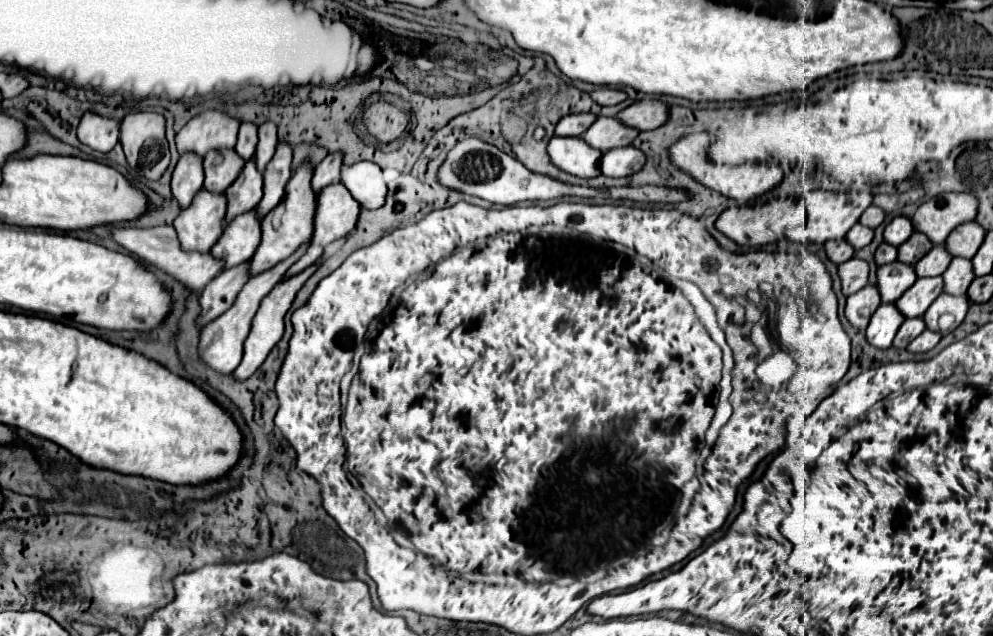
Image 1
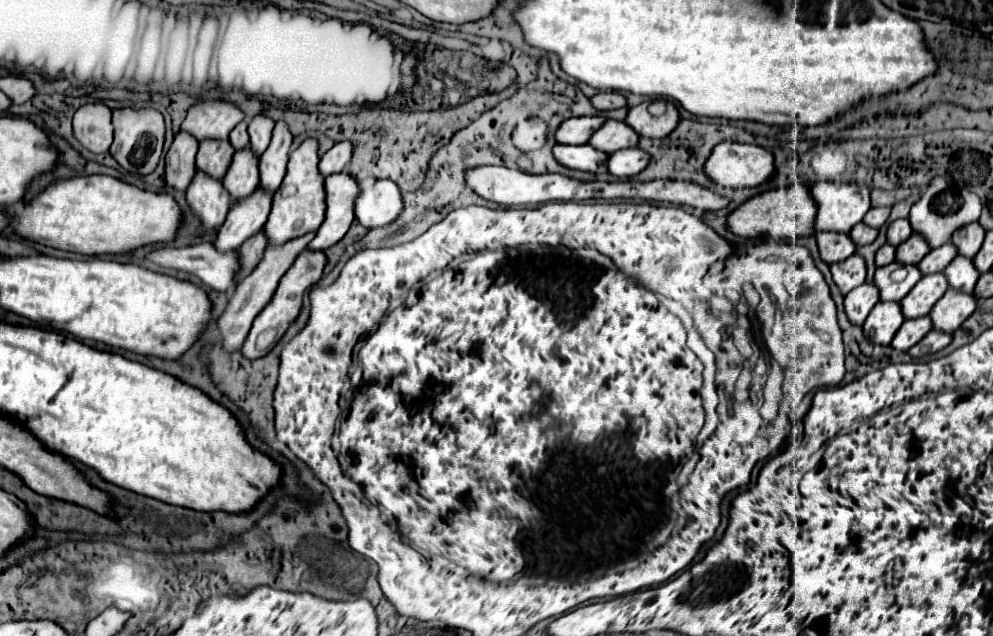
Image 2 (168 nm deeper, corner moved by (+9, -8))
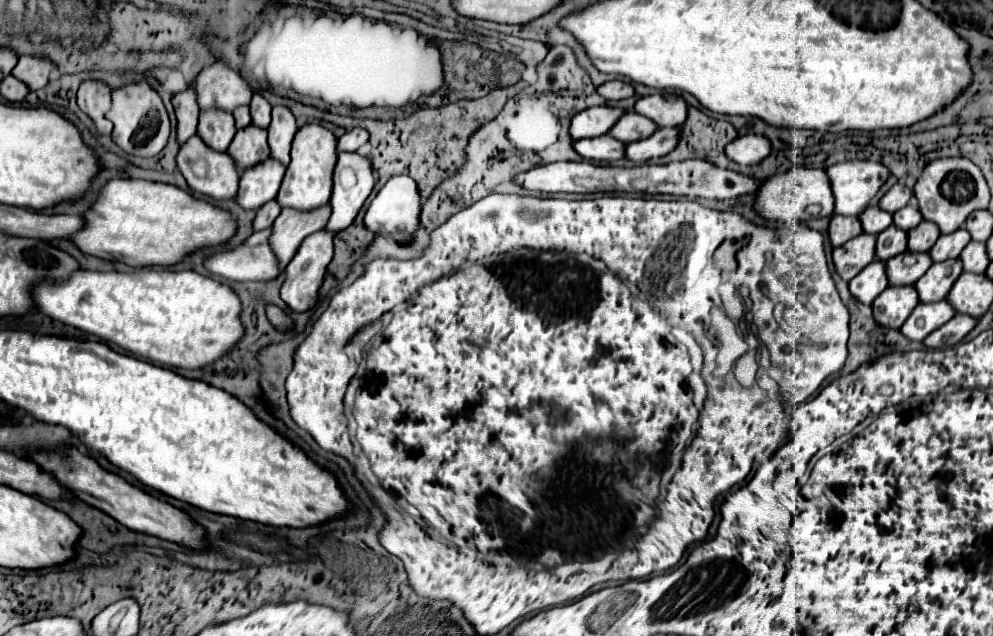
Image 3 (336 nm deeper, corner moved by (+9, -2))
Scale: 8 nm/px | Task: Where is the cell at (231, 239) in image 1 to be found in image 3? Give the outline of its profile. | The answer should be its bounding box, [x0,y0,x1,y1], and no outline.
[235,160,285,210]

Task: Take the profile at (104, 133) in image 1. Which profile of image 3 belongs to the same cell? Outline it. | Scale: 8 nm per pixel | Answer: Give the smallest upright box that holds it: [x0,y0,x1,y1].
[77,82,113,136]

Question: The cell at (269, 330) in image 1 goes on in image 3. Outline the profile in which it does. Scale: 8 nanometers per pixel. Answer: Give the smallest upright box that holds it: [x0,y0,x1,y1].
[281,230,333,312]

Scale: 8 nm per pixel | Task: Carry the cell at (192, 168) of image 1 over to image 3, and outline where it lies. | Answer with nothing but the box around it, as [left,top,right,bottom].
[173,88,199,144]

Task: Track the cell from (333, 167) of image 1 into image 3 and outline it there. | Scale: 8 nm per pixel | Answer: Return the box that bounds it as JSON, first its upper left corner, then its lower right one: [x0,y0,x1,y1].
[337,128,369,152]

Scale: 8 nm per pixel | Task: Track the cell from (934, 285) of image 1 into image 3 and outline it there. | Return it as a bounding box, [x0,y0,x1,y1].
[915,260,961,304]

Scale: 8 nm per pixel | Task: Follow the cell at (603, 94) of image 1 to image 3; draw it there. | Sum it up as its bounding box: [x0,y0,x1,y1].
[597,80,633,100]

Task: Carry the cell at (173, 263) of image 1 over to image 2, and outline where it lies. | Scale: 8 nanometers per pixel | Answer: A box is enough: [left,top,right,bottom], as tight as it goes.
[149,244,241,290]

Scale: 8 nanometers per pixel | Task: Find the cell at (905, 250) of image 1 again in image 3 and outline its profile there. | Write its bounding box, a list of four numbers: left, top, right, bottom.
[907,220,939,252]

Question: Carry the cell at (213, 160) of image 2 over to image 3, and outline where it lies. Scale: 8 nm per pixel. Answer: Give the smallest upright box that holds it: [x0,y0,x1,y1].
[197,110,235,152]

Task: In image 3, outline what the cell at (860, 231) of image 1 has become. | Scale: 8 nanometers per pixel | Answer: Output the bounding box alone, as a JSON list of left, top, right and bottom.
[859,206,893,234]

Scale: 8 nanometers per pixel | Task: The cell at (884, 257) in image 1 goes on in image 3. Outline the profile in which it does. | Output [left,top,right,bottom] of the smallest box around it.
[877,226,907,262]

